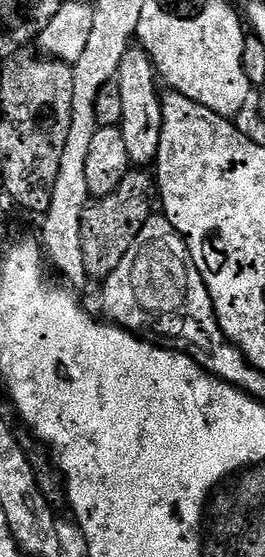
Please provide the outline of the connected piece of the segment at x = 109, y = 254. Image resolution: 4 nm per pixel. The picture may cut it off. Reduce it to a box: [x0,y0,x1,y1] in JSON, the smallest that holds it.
[82,170,158,280]

